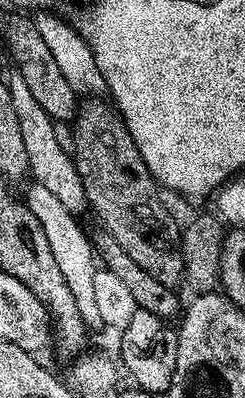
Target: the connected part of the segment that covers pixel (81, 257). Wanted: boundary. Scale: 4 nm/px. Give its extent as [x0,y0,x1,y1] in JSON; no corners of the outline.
[24,183,102,326]

